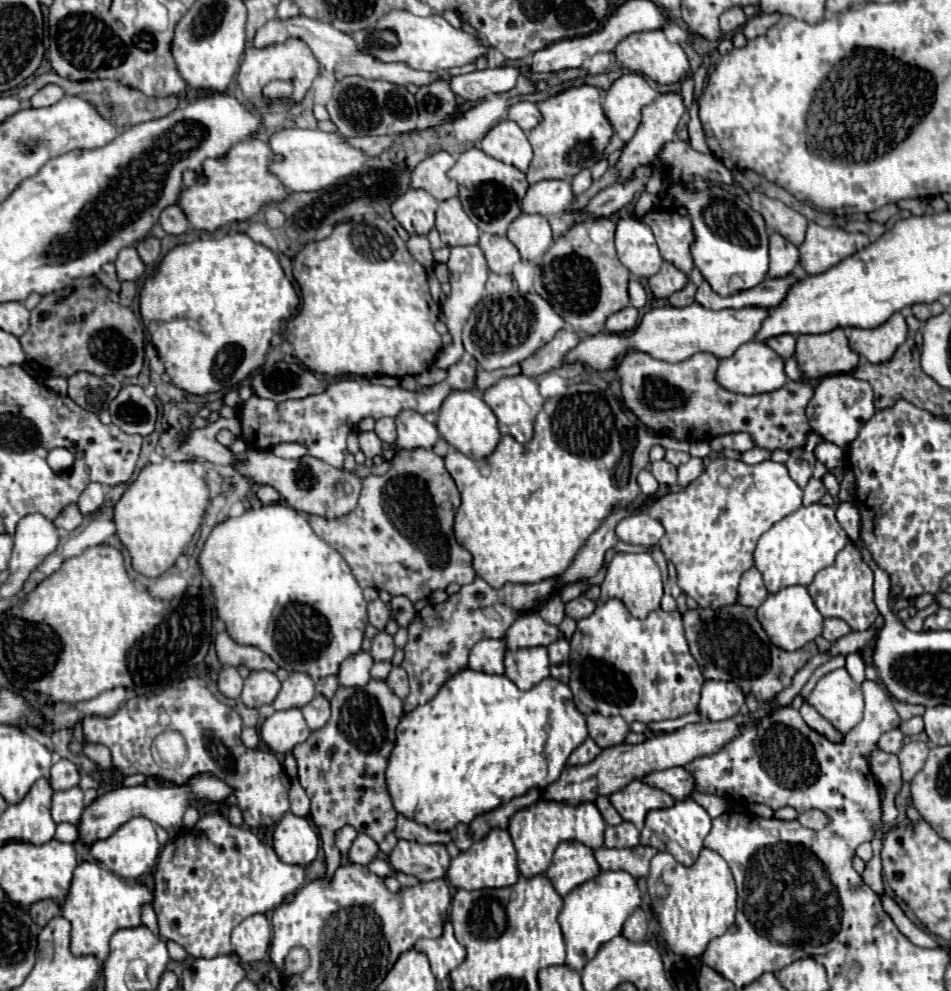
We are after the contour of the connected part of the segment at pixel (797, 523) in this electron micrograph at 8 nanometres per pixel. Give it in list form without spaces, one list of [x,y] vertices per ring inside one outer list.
[[[800,506],[796,512],[788,514],[760,536],[754,550],[754,566],[760,570],[764,586],[770,594],[776,594],[778,590],[794,584],[808,586],[820,570],[828,568],[834,562],[836,554],[848,542],[848,536],[834,514],[834,506]]]

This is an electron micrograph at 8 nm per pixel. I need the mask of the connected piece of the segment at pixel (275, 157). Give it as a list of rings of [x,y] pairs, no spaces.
[[[248,140],[236,144],[226,158],[222,160],[206,160],[204,174],[206,184],[200,184],[194,172],[184,174],[186,190],[180,196],[180,206],[188,216],[192,228],[200,230],[216,230],[230,222],[250,220],[262,206],[282,202],[290,196],[290,190],[268,170],[272,162],[278,162],[280,154],[272,152],[270,146],[262,140]]]

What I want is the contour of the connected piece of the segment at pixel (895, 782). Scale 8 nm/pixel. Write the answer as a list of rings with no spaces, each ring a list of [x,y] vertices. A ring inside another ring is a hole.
[[[874,750],[870,754],[870,768],[884,792],[884,800],[882,800],[882,812],[884,812],[884,820],[886,822],[894,822],[898,818],[898,808],[896,808],[896,794],[900,792],[904,780],[902,780],[902,772],[900,772],[900,762],[896,754],[886,754],[882,750]]]

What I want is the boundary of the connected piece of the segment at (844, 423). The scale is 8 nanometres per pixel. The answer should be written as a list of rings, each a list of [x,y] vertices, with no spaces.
[[[834,374],[820,380],[814,388],[814,396],[808,404],[808,420],[816,434],[820,434],[826,442],[838,444],[846,448],[860,432],[860,428],[874,416],[874,398],[868,382],[854,378],[852,374]]]

